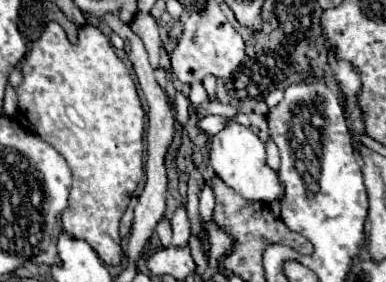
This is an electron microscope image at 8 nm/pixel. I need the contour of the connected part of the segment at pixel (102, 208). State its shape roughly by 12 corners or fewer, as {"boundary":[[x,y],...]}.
{"boundary":[[48,22],[20,112],[72,170],[62,226],[108,266],[144,178],[144,110],[91,25]]}

